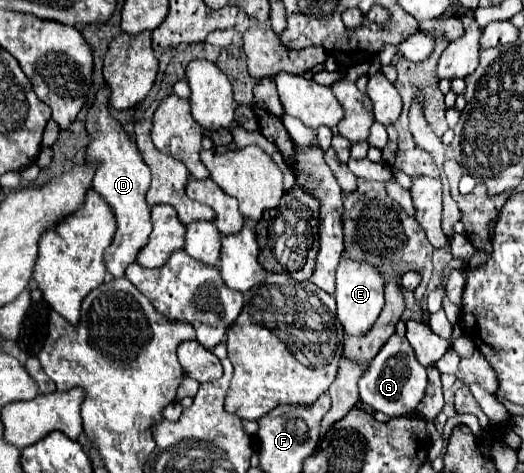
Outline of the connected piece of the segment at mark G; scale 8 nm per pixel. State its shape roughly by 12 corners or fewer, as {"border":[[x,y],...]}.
{"border":[[389,337],[359,379],[361,401],[413,413],[427,371],[409,341]]}

